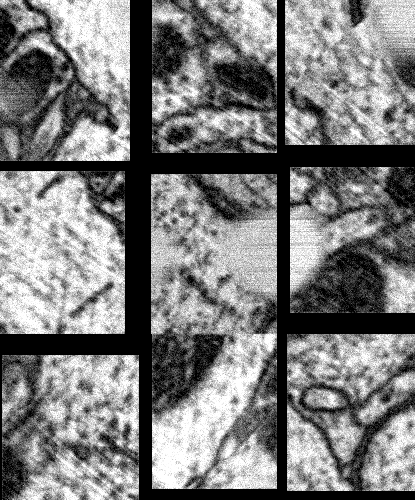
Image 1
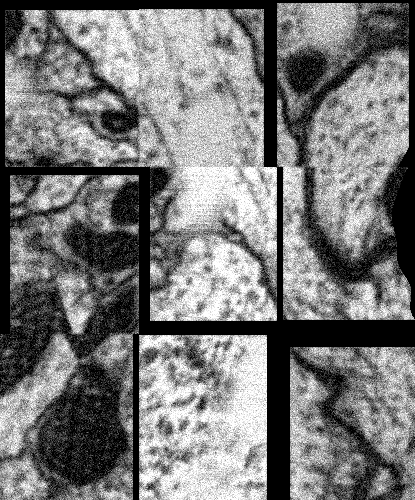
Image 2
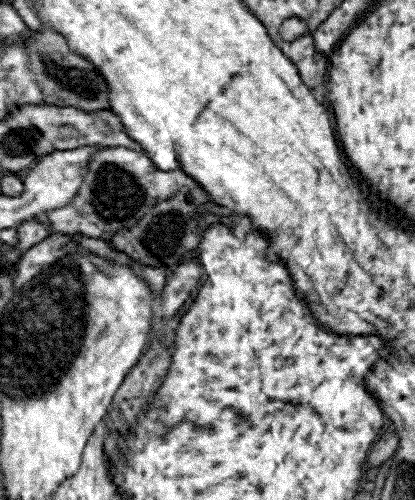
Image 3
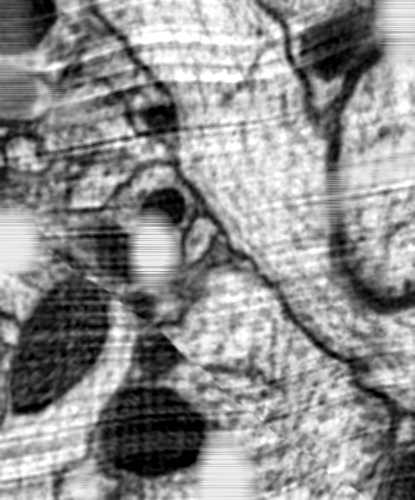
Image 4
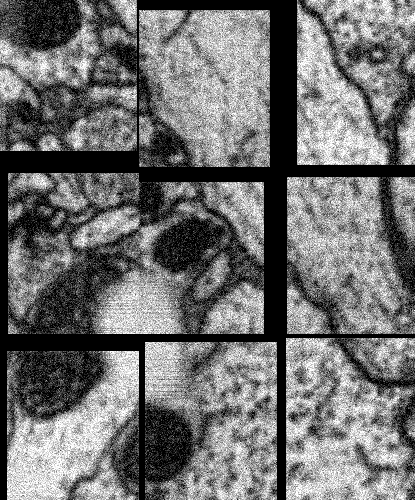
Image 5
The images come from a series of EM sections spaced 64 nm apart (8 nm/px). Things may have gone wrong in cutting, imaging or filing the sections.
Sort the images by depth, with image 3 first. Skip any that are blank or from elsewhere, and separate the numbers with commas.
3, 1, 5, 2, 4

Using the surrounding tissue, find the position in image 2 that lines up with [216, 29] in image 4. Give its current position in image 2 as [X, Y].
[177, 34]

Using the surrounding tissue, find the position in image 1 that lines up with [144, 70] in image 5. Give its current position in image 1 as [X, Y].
[266, 69]

